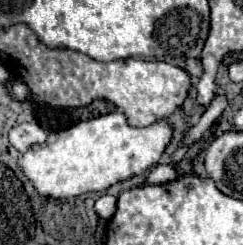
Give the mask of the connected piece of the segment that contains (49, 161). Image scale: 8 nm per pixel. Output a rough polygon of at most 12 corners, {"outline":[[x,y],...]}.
{"outline":[[122,112],[28,148],[42,196],[104,192],[152,170],[174,126]]}

